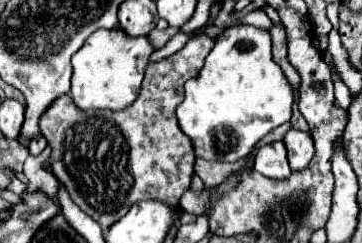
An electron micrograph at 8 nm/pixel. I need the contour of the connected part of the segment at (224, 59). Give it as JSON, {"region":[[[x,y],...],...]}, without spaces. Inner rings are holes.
{"region":[[[238,25],[222,31],[198,79],[186,81],[186,97],[176,115],[184,133],[192,139],[196,157],[210,161],[238,161],[272,129],[290,121],[294,91],[282,69],[272,61],[272,37],[268,31]]]}

